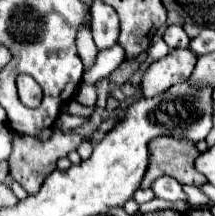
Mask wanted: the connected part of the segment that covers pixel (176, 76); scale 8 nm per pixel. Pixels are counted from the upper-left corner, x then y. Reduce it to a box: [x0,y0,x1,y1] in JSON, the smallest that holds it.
[142,50,196,96]

